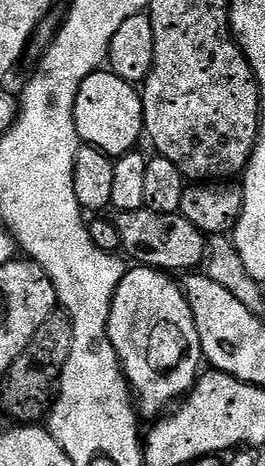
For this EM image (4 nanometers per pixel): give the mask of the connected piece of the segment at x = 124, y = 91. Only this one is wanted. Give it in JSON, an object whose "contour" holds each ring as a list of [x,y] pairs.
{"contour":[[[98,71],[83,79],[83,87],[79,87],[79,95],[75,99],[75,127],[78,138],[86,145],[94,145],[108,157],[122,157],[124,153],[132,153],[143,141],[145,124],[143,123],[143,103],[138,86],[131,81],[119,79],[112,71]]]}

